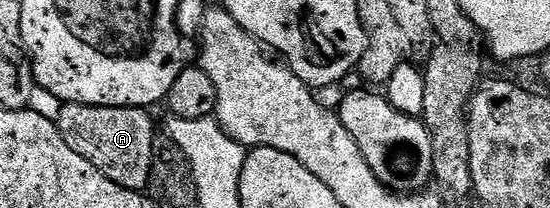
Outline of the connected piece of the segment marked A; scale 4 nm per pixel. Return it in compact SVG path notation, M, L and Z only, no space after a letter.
M70 102L60 107L55 121L63 140L75 148L83 160L95 164L107 180L128 190L144 191L149 185L152 166L153 118L140 106L84 106Z

